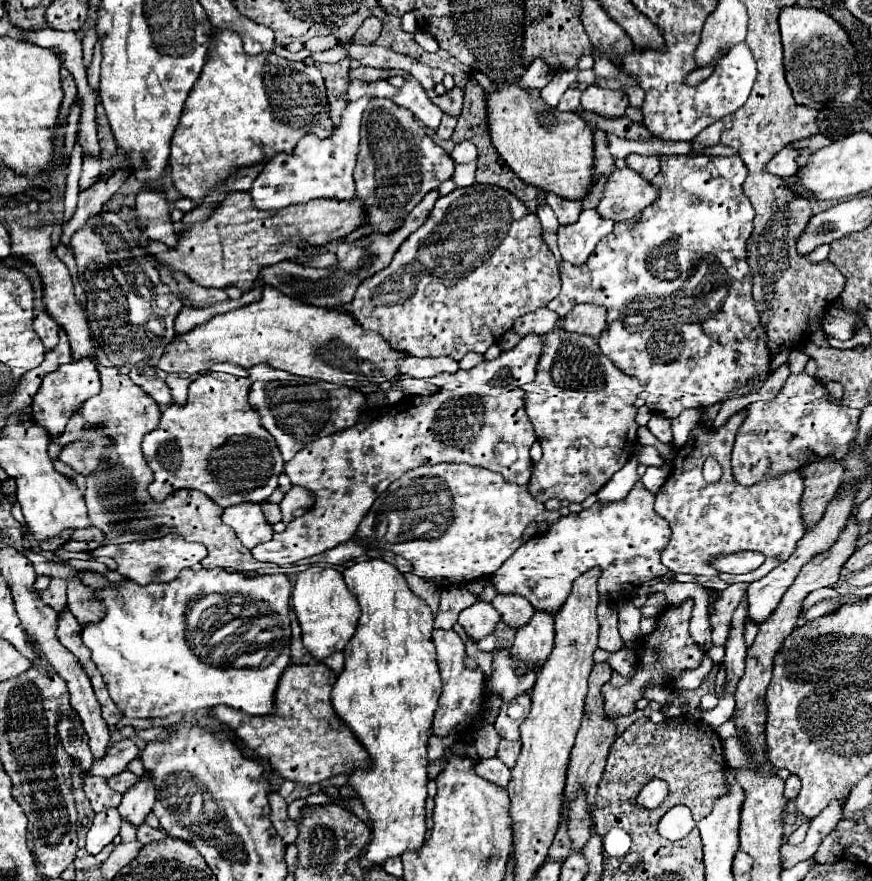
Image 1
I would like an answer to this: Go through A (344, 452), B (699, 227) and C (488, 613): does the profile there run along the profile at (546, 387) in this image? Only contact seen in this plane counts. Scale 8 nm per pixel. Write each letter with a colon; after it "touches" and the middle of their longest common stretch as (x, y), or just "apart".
A: touches (530, 382)
B: touches (620, 368)
C: apart

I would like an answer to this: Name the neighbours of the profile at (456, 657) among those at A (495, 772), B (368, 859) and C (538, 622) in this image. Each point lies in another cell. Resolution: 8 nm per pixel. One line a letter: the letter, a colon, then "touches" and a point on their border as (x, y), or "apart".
A: apart
B: touches (440, 678)
C: apart

